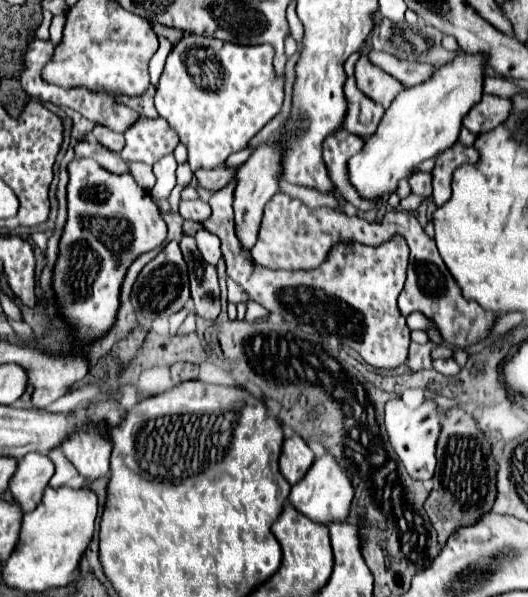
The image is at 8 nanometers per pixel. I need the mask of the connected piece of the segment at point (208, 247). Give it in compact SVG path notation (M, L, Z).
M201 228L201 230L197 230L195 240L197 240L197 248L199 248L201 256L203 256L203 258L205 258L209 264L217 266L217 262L219 262L219 258L221 258L219 238L217 238L215 234L207 232L205 228Z

